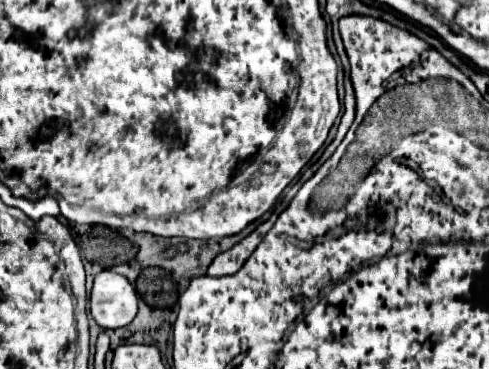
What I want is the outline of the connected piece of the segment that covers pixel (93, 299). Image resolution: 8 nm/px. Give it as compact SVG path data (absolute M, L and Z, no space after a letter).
M102 270L94 278L90 292L90 312L98 326L106 328L124 328L136 316L136 290L120 274Z

